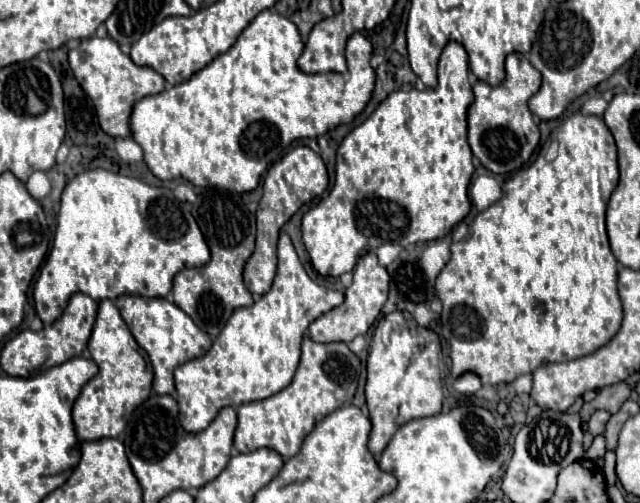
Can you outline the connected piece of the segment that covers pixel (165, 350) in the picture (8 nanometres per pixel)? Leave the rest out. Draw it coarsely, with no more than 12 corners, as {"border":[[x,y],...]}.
{"border":[[167,299],[115,301],[155,371],[175,395],[175,367],[211,349],[209,335]]}

